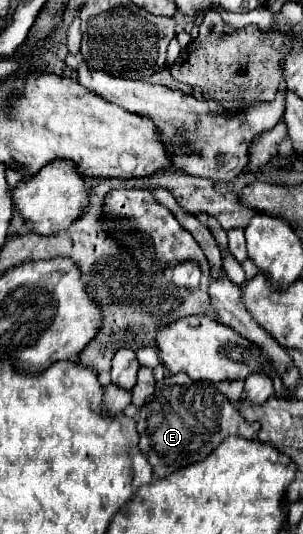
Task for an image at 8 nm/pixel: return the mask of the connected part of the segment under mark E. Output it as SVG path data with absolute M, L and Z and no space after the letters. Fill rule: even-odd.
M185 372L157 382L155 392L139 410L137 430L141 436L141 450L153 466L153 478L165 478L197 460L209 456L227 436L243 436L253 440L259 422L247 422L237 406L227 400L213 384L189 378Z

